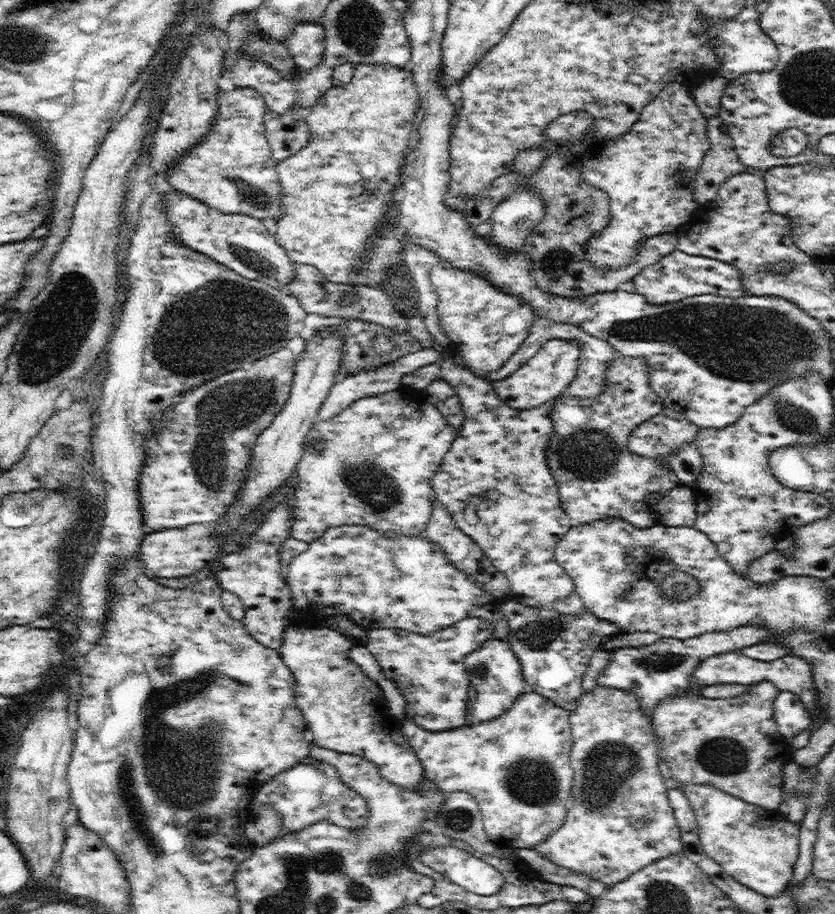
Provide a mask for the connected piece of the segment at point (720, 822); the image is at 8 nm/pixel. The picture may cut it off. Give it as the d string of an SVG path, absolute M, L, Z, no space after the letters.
M711 784L683 786L681 792L689 800L695 814L703 852L715 860L719 868L723 868L723 874L767 898L781 896L799 858L801 826L789 822L779 810L759 808Z

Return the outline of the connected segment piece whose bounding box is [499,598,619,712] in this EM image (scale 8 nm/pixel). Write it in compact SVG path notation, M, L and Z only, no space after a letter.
M513 598L503 600L499 608L501 608L503 618L507 620L511 652L517 658L517 662L521 664L521 672L523 672L523 680L525 680L525 692L527 690L537 692L537 694L549 698L551 702L555 702L557 706L565 708L567 712L575 710L575 706L579 704L579 700L583 696L583 676L587 674L591 654L599 648L603 638L613 636L615 632L619 632L619 628L613 628L609 622L593 618L593 614L589 614L585 608L581 610L581 614L569 614L567 616L567 614L555 612L553 608L525 608L523 604L515 602Z

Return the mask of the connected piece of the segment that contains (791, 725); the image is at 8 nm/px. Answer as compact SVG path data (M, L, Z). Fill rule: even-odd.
M779 692L773 702L773 720L777 724L777 732L791 742L793 736L797 736L803 730L809 730L811 726L811 714L795 696L793 692Z

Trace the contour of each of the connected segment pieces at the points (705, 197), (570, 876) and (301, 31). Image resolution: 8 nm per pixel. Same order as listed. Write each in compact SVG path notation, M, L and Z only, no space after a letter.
M719 116L709 118L707 138L709 138L711 150L699 164L697 176L693 178L695 202L699 206L713 200L725 180L729 180L735 174L747 172L747 168L737 158L737 152L731 148L731 138L727 136L725 126L721 124Z
M515 848L515 852L517 852L517 860L523 860L547 884L579 888L593 898L603 896L603 892L607 892L607 888L599 880L595 880L587 874L581 874L581 872L571 872L569 868L561 868L561 866L553 864L551 860L543 858L541 854L537 854L533 848Z
M301 22L295 26L291 36L283 42L291 54L293 64L301 72L309 72L323 62L325 54L325 30L319 22Z

